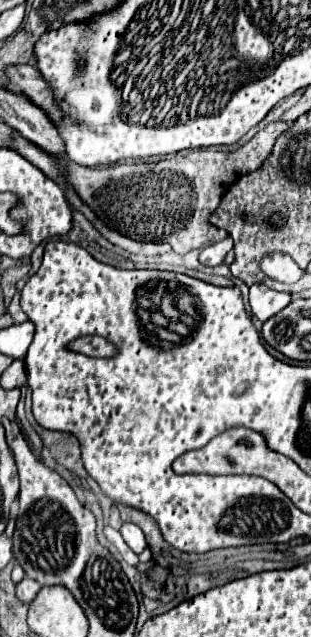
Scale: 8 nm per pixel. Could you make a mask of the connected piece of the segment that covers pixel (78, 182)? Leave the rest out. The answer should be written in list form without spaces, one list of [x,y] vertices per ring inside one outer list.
[[[270,123],[262,131],[258,131],[246,145],[242,145],[240,149],[236,149],[232,153],[196,149],[196,151],[180,151],[180,153],[170,155],[160,161],[132,161],[132,163],[112,165],[112,167],[102,167],[102,169],[80,167],[70,159],[58,161],[52,155],[38,149],[36,145],[32,145],[30,141],[26,141],[22,135],[18,135],[18,139],[16,139],[16,147],[18,147],[18,153],[22,157],[26,157],[32,165],[36,165],[48,179],[56,181],[58,185],[70,183],[76,189],[76,193],[82,197],[82,201],[96,213],[96,217],[100,217],[114,231],[128,235],[134,241],[168,243],[172,247],[172,251],[176,251],[176,253],[188,253],[192,249],[200,249],[206,243],[216,243],[216,241],[222,241],[228,237],[226,231],[220,231],[208,223],[210,213],[216,211],[216,207],[220,205],[220,199],[222,199],[224,191],[228,189],[228,183],[236,183],[236,179],[240,179],[240,175],[256,171],[264,163],[268,153],[272,151],[278,135],[282,135],[286,129],[288,129],[286,123]]]

